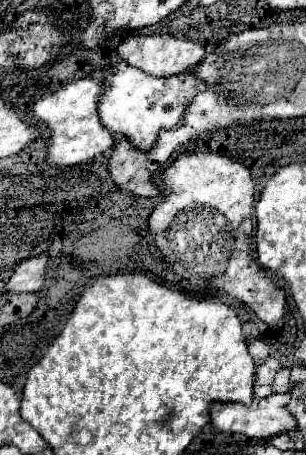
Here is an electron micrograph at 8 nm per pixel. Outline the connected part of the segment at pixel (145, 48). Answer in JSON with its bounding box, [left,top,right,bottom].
[118,35,206,77]

